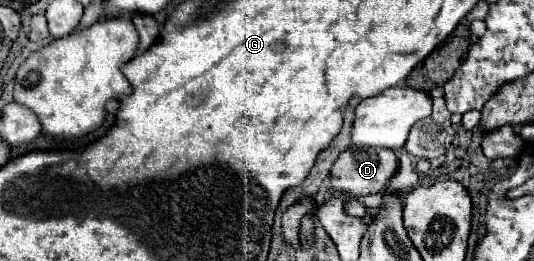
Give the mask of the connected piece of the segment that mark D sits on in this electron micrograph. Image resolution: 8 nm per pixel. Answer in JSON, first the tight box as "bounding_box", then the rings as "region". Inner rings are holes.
{"bounding_box":[331,147,399,195],"region":[[[349,147],[339,155],[331,169],[331,187],[339,191],[349,191],[351,195],[371,195],[379,193],[385,183],[399,171],[399,159],[391,149],[375,149],[375,147]]]}

